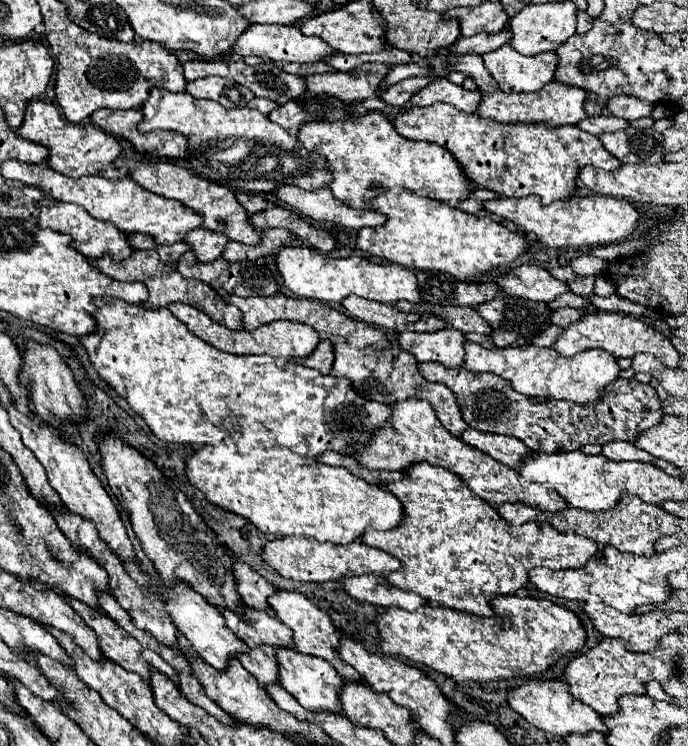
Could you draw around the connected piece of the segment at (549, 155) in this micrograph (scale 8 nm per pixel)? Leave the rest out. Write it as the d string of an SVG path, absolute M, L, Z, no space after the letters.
M432 104L426 108L424 106L406 108L392 120L392 126L404 138L434 142L434 144L442 146L444 150L448 150L456 158L456 162L462 166L464 174L468 174L468 180L472 182L472 186L486 188L500 196L512 196L512 198L536 194L542 198L544 204L552 204L556 200L570 198L570 194L574 192L574 180L582 166L592 164L602 170L616 170L620 166L620 160L614 158L612 154L608 154L608 150L604 150L602 142L596 136L580 130L578 126L552 128L552 126L544 126L544 122L540 122L540 124L524 124L524 122L522 124L502 124L496 120L482 118L478 114L464 114L462 110L456 110L454 106L448 106L448 104Z

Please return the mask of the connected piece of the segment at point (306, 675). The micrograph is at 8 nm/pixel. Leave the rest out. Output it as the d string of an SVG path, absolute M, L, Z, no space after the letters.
M294 648L288 650L276 650L278 662L280 662L280 682L282 688L292 694L300 706L312 712L332 712L332 714L342 714L340 706L340 690L344 680L338 676L334 666L326 660L320 660L316 656L304 656Z

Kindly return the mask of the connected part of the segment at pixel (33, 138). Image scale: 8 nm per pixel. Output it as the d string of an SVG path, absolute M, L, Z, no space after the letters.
M32 100L26 106L24 122L20 130L16 130L24 140L42 144L48 148L48 166L64 176L70 178L80 178L86 174L96 174L102 178L122 178L126 176L126 168L116 168L112 162L120 154L120 144L112 134L106 134L104 130L96 126L82 126L82 124L70 124L64 120L58 110L42 100Z

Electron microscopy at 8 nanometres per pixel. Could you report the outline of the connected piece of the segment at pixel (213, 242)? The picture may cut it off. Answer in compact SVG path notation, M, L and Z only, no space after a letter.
M198 228L198 230L192 230L192 234L188 234L184 242L190 244L198 262L214 262L220 256L220 250L224 250L224 246L228 244L228 238L214 234L210 230Z

